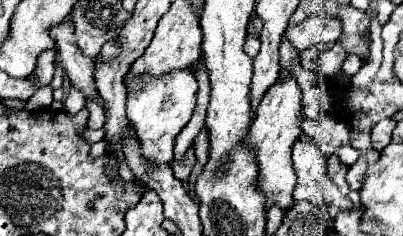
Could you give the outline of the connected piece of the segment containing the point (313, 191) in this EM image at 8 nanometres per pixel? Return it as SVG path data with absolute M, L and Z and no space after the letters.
M297 140L293 146L293 168L297 174L293 200L311 200L311 203L319 207L326 205L331 219L339 210L353 207L352 202L329 178L327 156L321 152L319 146Z

